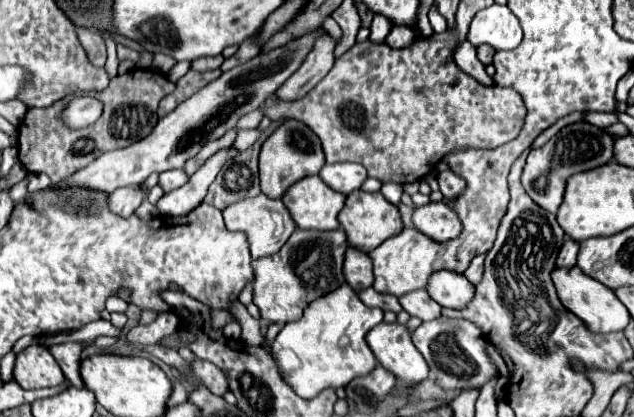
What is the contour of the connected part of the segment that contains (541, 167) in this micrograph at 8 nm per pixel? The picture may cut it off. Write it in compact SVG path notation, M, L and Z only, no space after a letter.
M575 122L565 126L545 146L529 152L527 164L523 170L523 188L531 196L531 200L535 200L543 210L557 212L557 208L563 202L565 182L569 176L603 166L611 160L613 160L613 136L609 136L605 130L593 124Z

